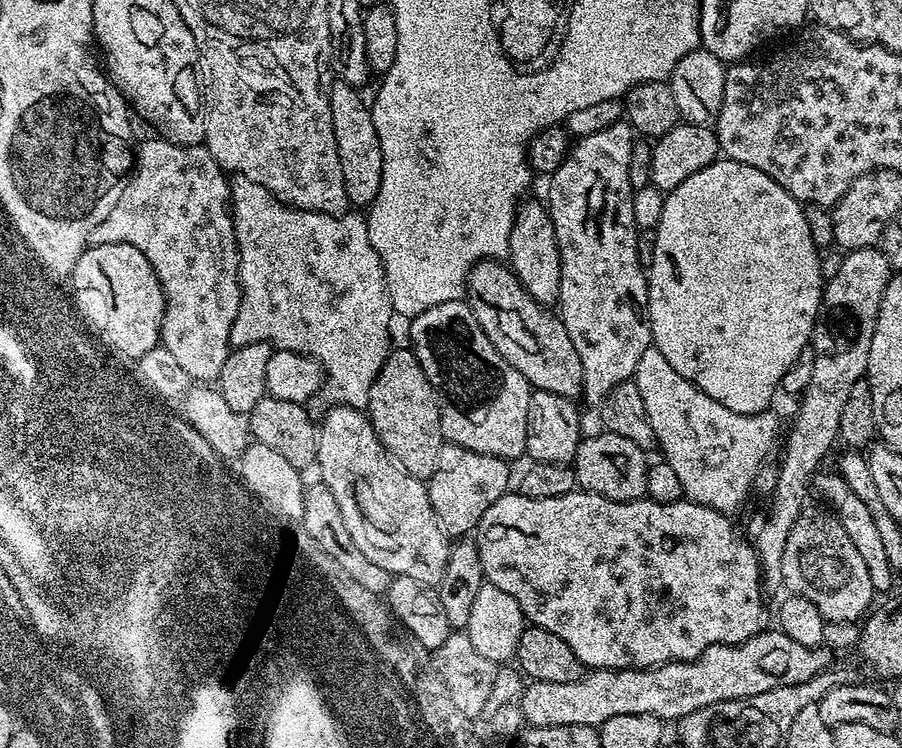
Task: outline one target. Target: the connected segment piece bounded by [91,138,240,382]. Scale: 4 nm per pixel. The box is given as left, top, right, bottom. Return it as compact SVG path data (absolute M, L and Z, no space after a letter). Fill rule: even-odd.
M155 139L141 148L139 145L134 175L125 183L122 198L114 202L114 210L94 226L91 243L129 244L146 254L164 291L164 321L160 327L163 346L174 354L192 382L212 382L219 377L222 362L228 357L230 330L240 305L240 255L230 215L230 180L203 143L175 144Z

